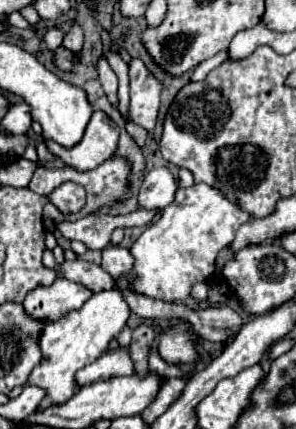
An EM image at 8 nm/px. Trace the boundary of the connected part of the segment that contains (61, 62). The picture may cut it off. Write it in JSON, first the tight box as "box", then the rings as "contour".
{"box":[54,47,76,71],"contour":[[[58,47],[58,49],[56,49],[56,53],[54,53],[54,61],[56,61],[56,65],[58,65],[58,67],[62,67],[64,71],[70,71],[70,69],[72,69],[74,59],[76,59],[76,55],[74,55],[74,53],[70,53],[70,51],[68,51],[68,49],[64,49],[64,47]]]}

